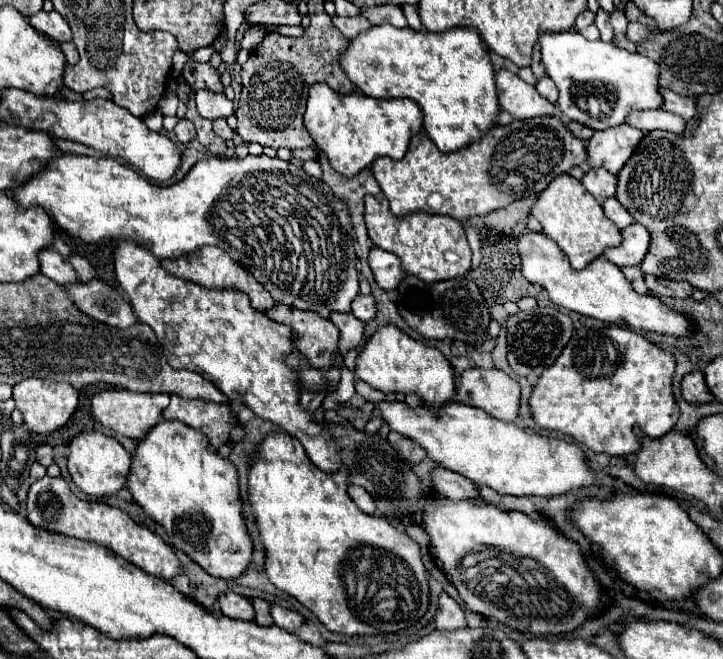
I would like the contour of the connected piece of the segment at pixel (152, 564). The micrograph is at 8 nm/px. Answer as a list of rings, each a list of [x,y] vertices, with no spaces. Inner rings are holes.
[[[45,475],[43,479],[39,479],[31,485],[29,495],[27,495],[27,519],[41,529],[103,545],[103,547],[111,549],[115,555],[129,561],[131,565],[143,569],[149,575],[155,575],[159,579],[169,581],[181,571],[177,555],[161,537],[151,533],[147,527],[137,525],[125,511],[121,511],[117,507],[111,507],[101,501],[77,499],[61,477],[53,479],[53,477]]]

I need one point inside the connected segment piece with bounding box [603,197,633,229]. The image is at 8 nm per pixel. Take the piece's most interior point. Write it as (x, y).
(613, 210)

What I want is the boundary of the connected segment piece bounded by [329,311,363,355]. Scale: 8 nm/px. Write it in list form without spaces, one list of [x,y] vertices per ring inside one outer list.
[[[331,311],[329,313],[331,323],[337,325],[341,339],[339,339],[339,349],[341,355],[347,353],[347,349],[357,347],[363,341],[363,323],[357,321],[351,313],[339,313],[339,311]]]

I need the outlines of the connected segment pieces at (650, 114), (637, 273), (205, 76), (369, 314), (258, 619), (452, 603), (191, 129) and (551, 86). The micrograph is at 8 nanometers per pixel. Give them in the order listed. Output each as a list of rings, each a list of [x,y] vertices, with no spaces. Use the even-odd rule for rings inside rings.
[[[649,109],[649,111],[633,111],[625,119],[627,125],[637,127],[641,131],[653,131],[653,129],[665,129],[673,133],[683,133],[685,121],[673,113],[665,113],[663,109]]]
[[[625,267],[621,271],[637,293],[647,293],[647,287],[645,287],[645,281],[643,281],[643,271],[639,267]]]
[[[189,61],[183,69],[183,77],[185,81],[193,87],[193,89],[209,89],[215,93],[223,93],[223,85],[221,85],[221,75],[217,69],[213,69],[209,63],[195,63]]]
[[[357,295],[351,303],[351,313],[361,321],[373,319],[375,317],[375,299],[371,299],[371,295]]]
[[[259,597],[251,599],[251,603],[253,603],[253,609],[255,609],[255,623],[257,625],[271,625],[273,619],[269,615],[269,603],[265,599],[259,599]]]
[[[447,593],[439,595],[439,603],[437,603],[437,611],[435,611],[435,627],[447,629],[447,631],[467,627],[461,605],[455,599],[451,599]]]
[[[181,119],[179,123],[177,123],[177,127],[175,127],[175,135],[177,135],[177,139],[181,141],[181,143],[189,143],[189,141],[193,141],[195,139],[195,125],[191,123],[191,121],[187,121],[187,119]]]
[[[541,77],[541,79],[537,81],[535,89],[539,91],[539,95],[543,95],[545,99],[549,99],[551,103],[557,101],[557,87],[555,87],[555,83],[553,83],[549,77]]]

